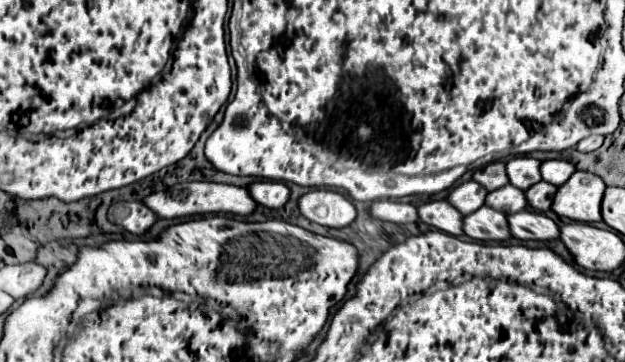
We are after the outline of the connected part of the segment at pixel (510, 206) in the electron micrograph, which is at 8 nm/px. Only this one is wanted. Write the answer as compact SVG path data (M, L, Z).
M504 185L504 187L488 193L486 195L486 205L500 211L500 213L506 213L506 215L528 207L522 189L516 189L512 185Z

